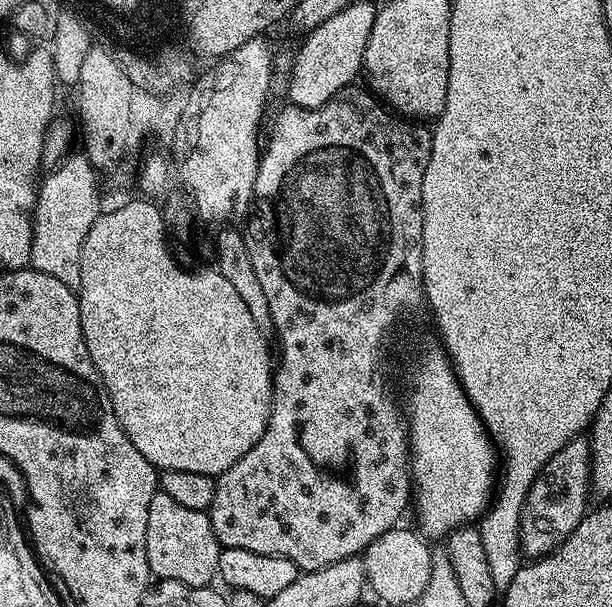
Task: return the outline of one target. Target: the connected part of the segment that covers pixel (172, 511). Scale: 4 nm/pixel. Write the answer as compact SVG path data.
M159 490L150 498L150 514L146 517L146 558L157 581L173 580L186 586L207 588L217 579L220 550L207 512L190 510Z

